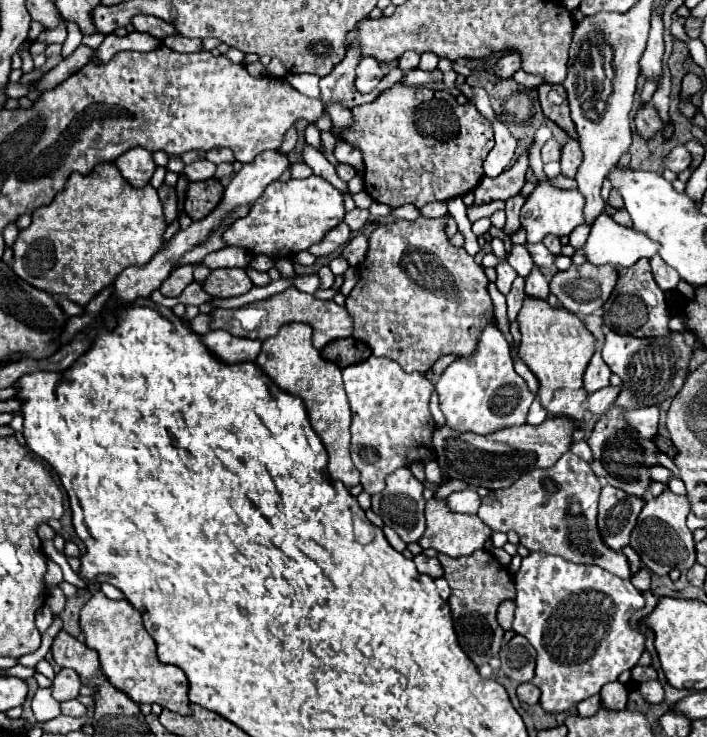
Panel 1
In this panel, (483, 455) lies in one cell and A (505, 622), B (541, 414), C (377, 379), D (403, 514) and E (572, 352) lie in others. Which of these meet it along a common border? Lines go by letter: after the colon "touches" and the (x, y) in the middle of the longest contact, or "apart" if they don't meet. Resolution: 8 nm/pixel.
A: apart
B: touches (537, 424)
C: touches (432, 441)
D: apart
E: touches (564, 417)

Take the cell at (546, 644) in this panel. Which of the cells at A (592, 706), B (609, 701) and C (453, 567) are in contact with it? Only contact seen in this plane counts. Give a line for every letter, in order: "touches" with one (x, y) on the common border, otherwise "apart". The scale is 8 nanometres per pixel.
A: touches (587, 697)
B: touches (606, 684)
C: touches (514, 587)

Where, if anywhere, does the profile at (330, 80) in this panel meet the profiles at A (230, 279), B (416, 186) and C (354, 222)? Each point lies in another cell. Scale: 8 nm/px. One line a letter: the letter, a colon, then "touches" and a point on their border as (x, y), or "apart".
A: apart
B: touches (365, 103)
C: apart

